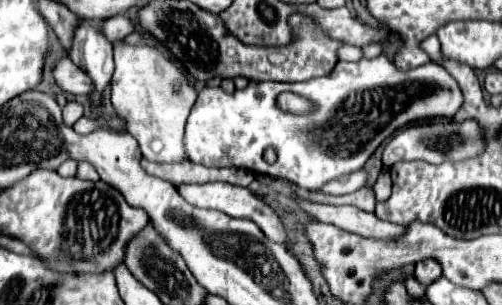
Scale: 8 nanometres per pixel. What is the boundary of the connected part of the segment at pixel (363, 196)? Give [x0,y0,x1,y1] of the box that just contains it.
[296,187,376,213]

